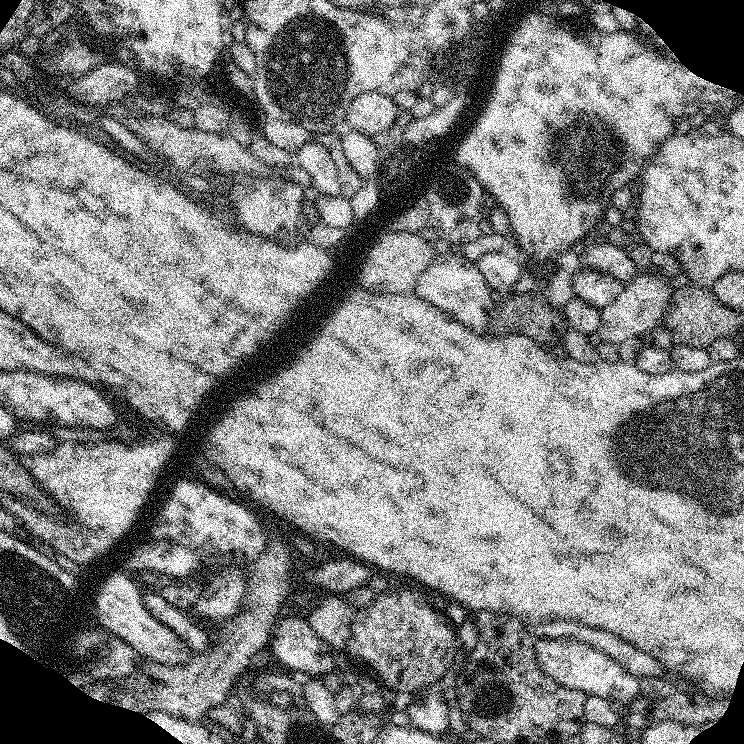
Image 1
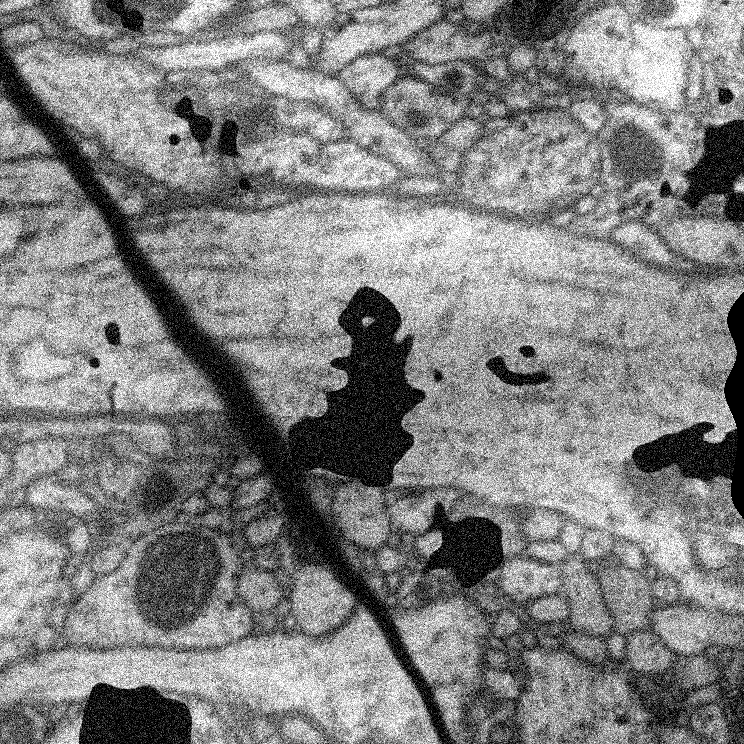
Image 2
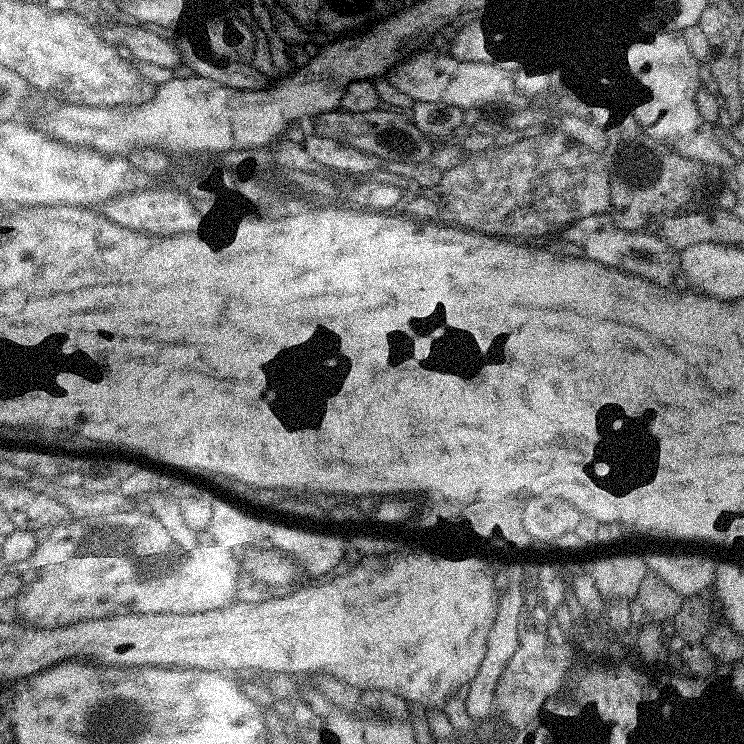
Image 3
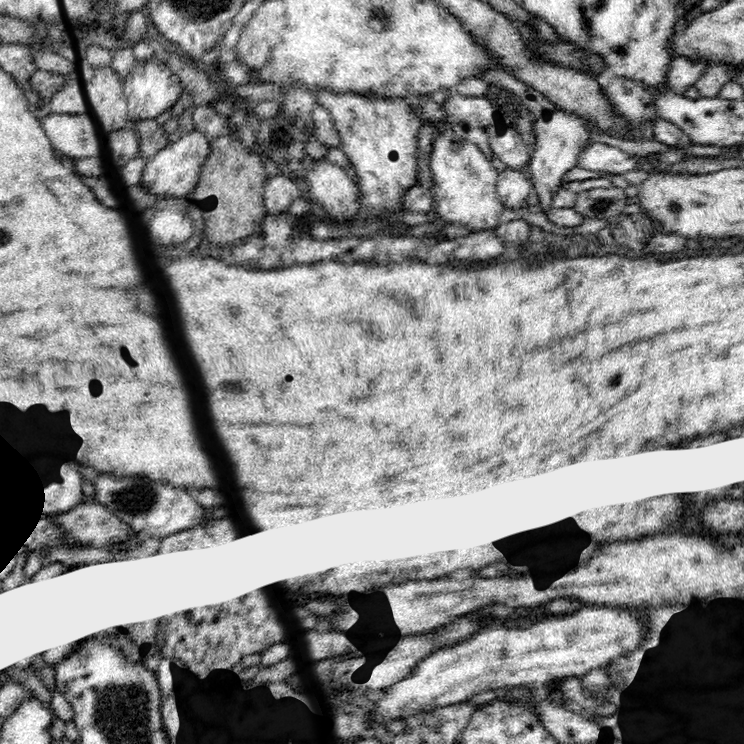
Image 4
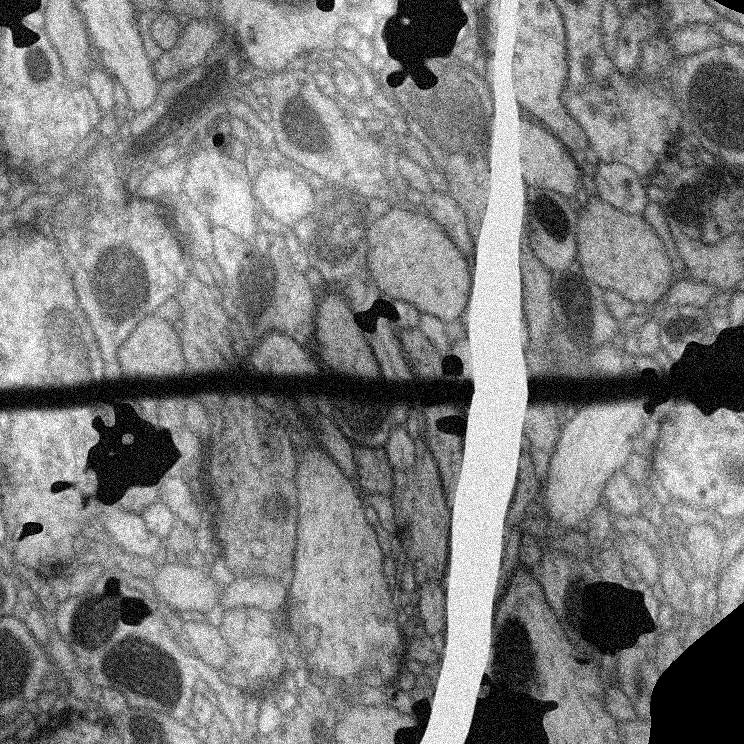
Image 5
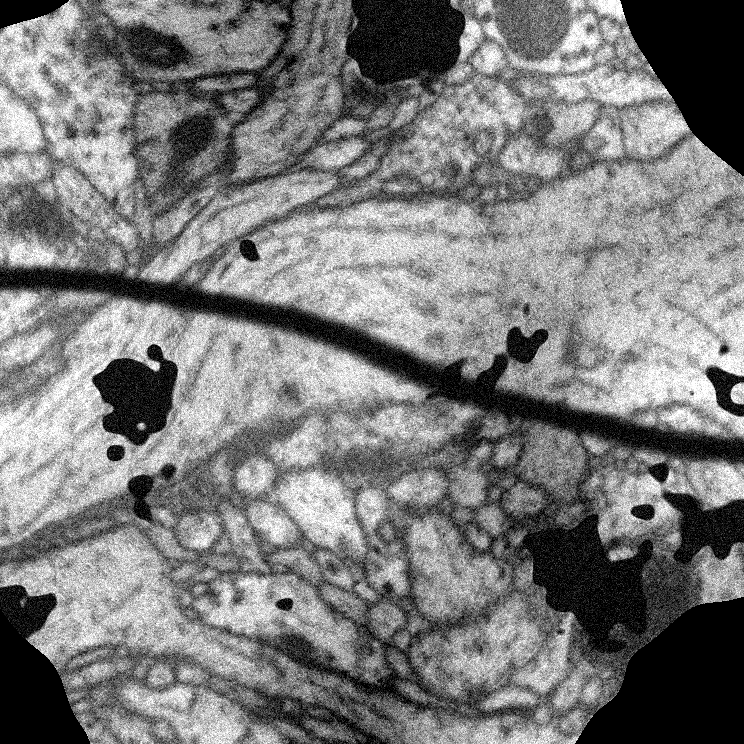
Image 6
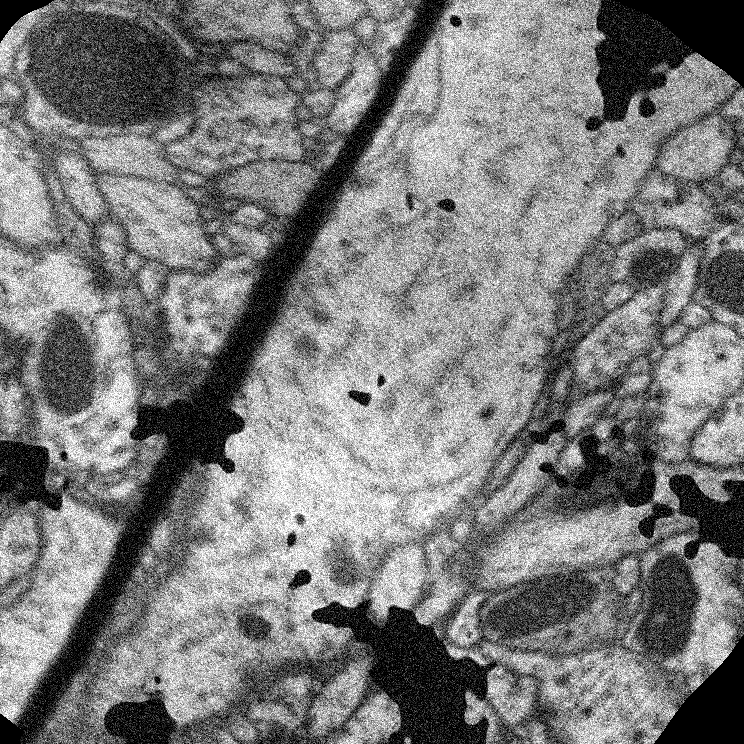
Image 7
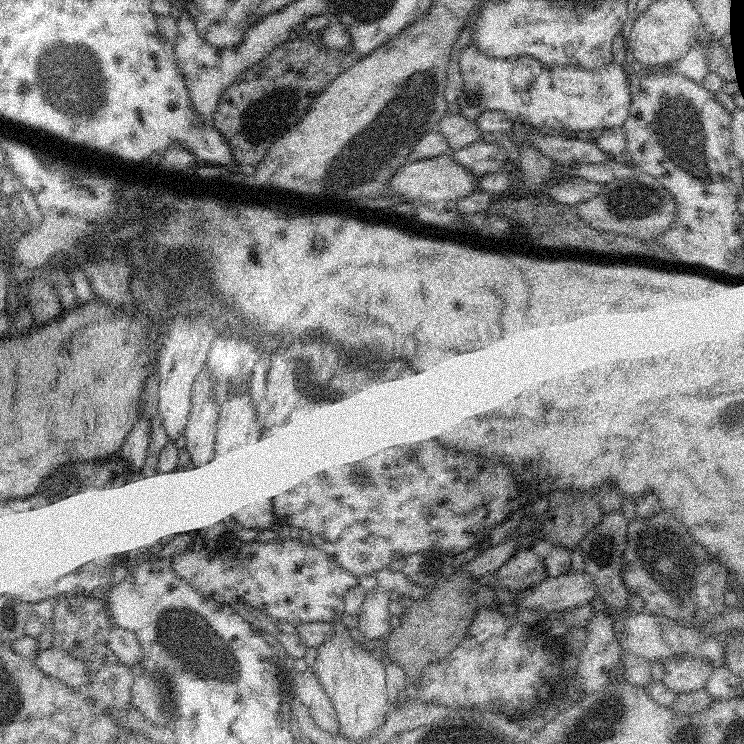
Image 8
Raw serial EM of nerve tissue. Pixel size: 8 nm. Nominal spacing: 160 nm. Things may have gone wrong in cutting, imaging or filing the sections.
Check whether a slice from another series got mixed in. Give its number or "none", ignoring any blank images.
5

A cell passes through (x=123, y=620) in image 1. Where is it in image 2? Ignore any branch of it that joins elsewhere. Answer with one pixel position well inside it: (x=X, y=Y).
(x=222, y=54)

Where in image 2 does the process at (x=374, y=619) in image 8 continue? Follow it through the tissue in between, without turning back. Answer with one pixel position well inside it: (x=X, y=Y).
(x=359, y=509)

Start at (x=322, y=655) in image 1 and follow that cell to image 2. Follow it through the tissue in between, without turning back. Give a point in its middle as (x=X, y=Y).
(x=423, y=111)

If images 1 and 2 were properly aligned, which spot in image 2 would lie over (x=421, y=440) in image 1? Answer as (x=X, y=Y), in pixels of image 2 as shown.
(x=433, y=347)

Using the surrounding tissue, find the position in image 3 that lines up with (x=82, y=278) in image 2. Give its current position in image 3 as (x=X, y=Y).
(x=69, y=325)

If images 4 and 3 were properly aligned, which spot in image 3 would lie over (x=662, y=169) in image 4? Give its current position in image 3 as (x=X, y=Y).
(x=31, y=500)

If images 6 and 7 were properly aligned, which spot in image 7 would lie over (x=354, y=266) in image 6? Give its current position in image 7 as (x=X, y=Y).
(x=455, y=412)

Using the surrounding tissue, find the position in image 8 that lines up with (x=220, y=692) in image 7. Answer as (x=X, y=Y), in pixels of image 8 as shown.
(x=34, y=201)

